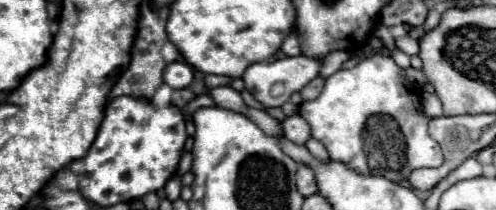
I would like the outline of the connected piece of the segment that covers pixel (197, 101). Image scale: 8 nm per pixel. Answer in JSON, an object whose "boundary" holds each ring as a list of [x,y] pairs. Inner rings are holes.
{"boundary":[[[199,95],[199,97],[195,97],[195,99],[183,109],[185,117],[191,117],[191,113],[193,113],[195,109],[199,109],[199,107],[215,107],[215,101],[213,101],[209,95]]]}

